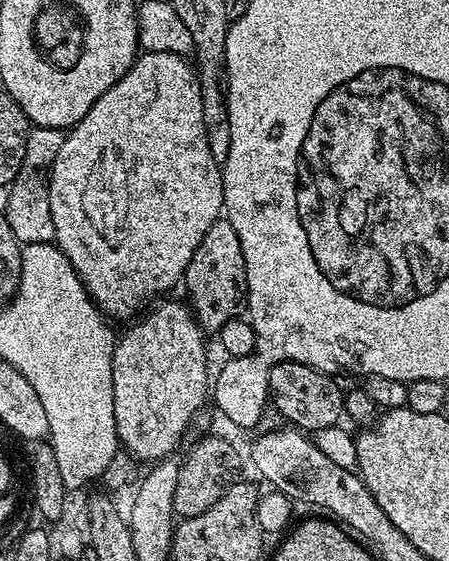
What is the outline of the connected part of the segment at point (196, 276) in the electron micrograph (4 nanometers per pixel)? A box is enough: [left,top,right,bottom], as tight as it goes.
[185,219,247,330]

